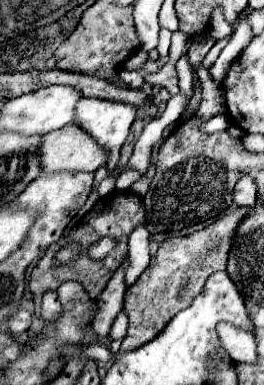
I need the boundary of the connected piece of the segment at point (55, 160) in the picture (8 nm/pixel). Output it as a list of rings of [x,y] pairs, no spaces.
[[[77,124],[63,126],[43,136],[41,164],[43,172],[95,172],[105,166],[109,158],[107,150],[101,150],[85,130]]]

